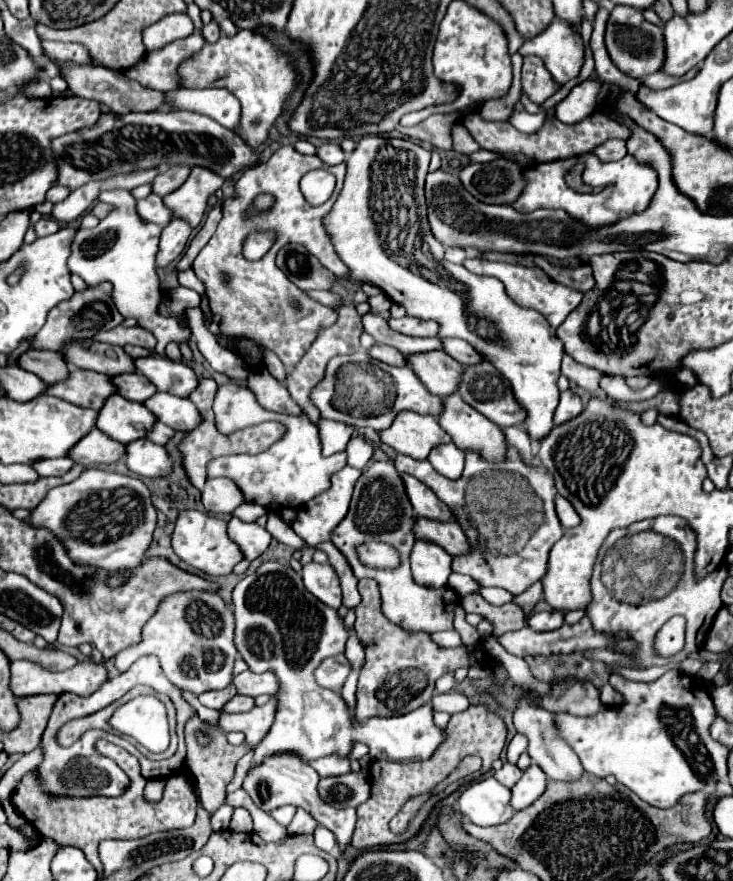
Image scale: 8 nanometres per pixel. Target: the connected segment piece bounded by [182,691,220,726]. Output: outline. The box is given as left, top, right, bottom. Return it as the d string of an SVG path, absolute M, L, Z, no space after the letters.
M182 691L182 693L184 693L186 701L188 701L188 703L190 703L192 707L194 707L200 719L202 719L205 724L209 726L218 724L220 716L220 713L218 711L209 709L201 705L200 701L198 701L198 697L196 697L194 693L188 693L188 691Z

